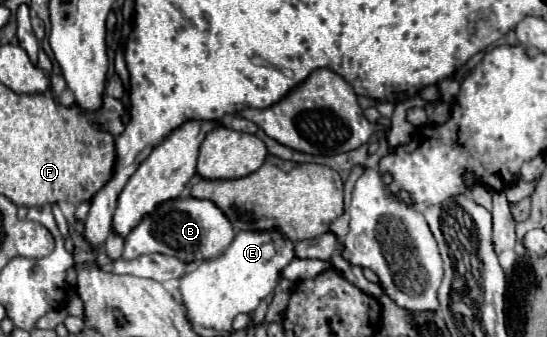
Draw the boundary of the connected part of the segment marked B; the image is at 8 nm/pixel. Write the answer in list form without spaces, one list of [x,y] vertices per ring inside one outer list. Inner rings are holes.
[[[177,198],[167,204],[161,204],[155,212],[147,214],[125,238],[125,250],[123,250],[123,260],[131,260],[143,254],[165,254],[165,256],[175,256],[183,262],[195,262],[201,258],[215,258],[233,242],[233,232],[231,222],[227,216],[209,200],[201,198]]]

